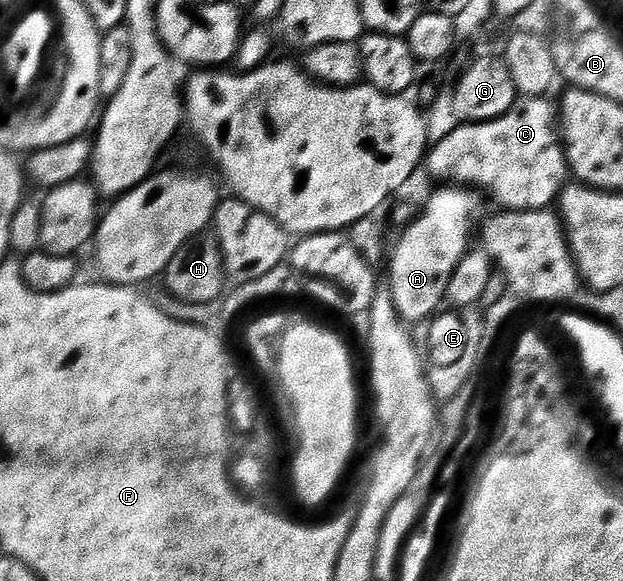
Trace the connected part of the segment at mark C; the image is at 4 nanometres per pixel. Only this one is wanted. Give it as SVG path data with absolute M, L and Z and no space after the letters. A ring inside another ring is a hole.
M524 96L500 118L489 122L457 125L426 155L426 170L440 184L463 184L496 198L504 210L547 210L559 199L561 190L570 182L568 156L564 152L562 131L558 125L558 106L548 96Z

